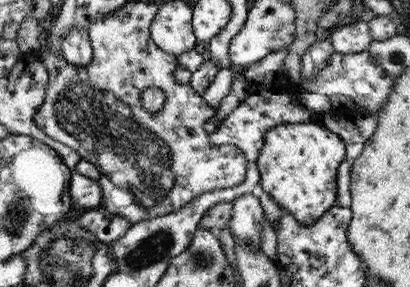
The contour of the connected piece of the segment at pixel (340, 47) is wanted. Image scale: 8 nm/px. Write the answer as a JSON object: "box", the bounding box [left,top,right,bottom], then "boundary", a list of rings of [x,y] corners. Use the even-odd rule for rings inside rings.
{"box":[327,20,372,54],"boundary":[[[358,20],[346,21],[331,29],[327,39],[332,43],[336,53],[356,54],[368,50],[372,44],[371,27],[368,22]]]}

